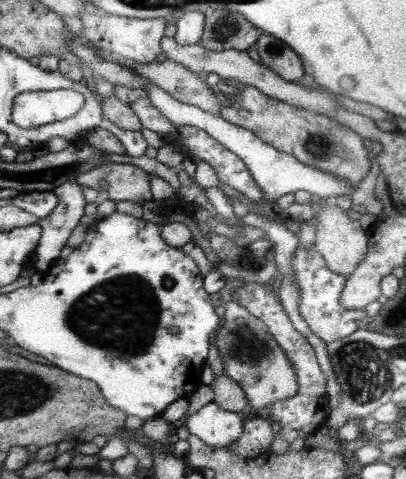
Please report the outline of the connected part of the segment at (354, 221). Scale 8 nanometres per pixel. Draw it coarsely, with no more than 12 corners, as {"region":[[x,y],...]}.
{"region":[[313,208],[315,242],[331,271],[349,277],[369,249],[358,216]]}

